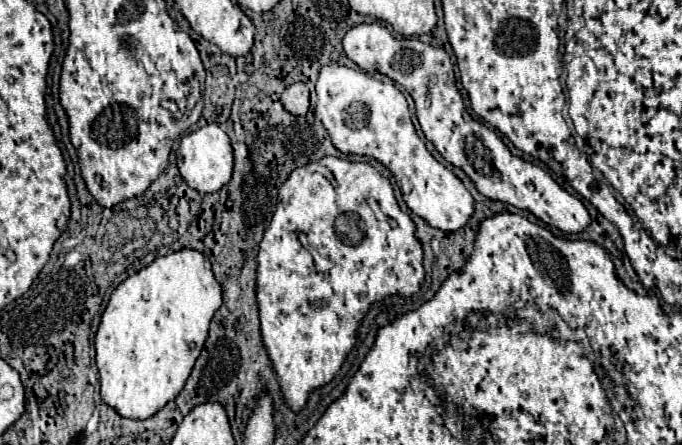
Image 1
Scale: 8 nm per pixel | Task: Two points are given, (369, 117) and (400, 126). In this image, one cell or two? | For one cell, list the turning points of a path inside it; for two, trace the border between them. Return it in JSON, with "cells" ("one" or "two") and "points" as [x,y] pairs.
{"cells":"one","points":[[385,122]]}

